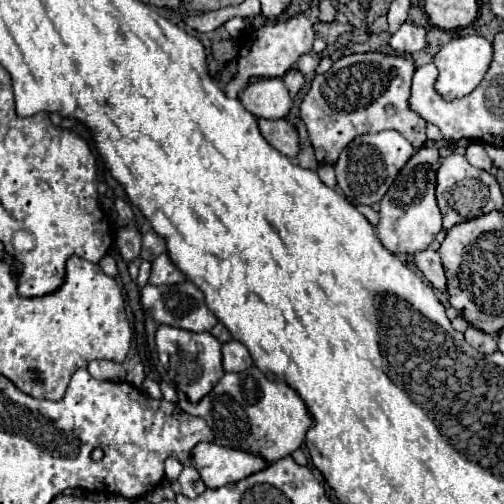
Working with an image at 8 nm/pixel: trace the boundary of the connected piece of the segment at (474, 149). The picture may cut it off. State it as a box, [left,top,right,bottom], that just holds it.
[465,142,493,170]

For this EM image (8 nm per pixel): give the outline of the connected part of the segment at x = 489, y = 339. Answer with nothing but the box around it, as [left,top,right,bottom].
[465,328,497,354]

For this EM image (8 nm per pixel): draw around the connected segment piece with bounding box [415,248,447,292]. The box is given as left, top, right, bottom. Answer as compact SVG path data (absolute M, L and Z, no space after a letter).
M423 250L415 254L415 264L417 268L425 274L425 278L431 282L433 288L437 288L439 292L447 290L447 278L445 278L445 270L441 264L441 258L435 250Z

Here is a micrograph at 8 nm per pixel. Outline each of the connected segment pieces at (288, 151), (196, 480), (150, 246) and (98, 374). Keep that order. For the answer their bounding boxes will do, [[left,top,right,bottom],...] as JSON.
[[257,118,299,156],[171,466,205,498],[141,230,165,260],[87,360,125,380]]

